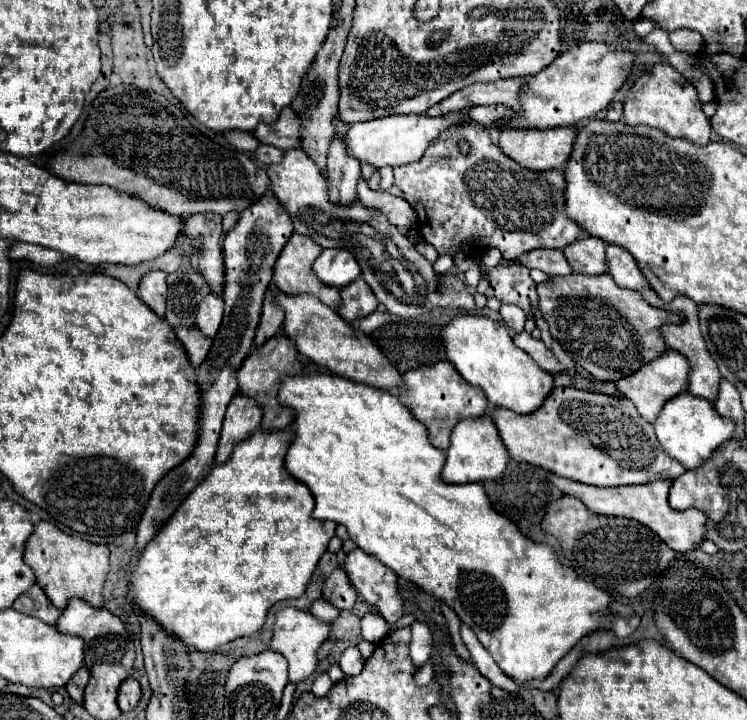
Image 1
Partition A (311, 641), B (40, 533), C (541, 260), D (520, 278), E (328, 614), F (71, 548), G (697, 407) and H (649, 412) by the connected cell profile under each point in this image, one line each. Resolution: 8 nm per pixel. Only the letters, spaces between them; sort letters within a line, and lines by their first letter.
A
B F
C
D
E
G
H

